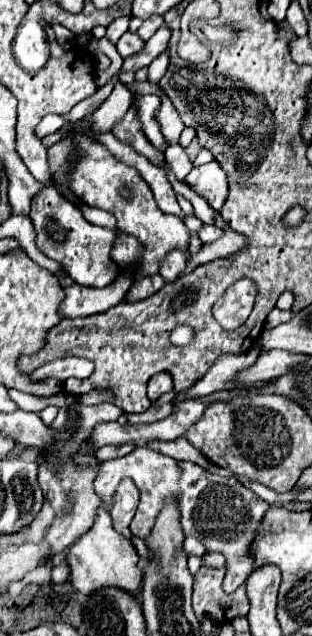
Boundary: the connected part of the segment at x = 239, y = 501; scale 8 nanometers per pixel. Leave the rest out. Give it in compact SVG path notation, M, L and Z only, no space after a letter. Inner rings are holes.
M147 446L135 448L131 454L107 462L99 462L99 472L95 478L95 492L103 498L103 504L111 504L117 482L131 478L141 492L141 502L137 514L131 522L131 532L139 538L149 536L151 524L159 514L159 508L167 500L177 500L183 518L185 536L197 536L203 540L207 550L223 552L227 558L227 570L222 582L225 594L231 594L247 580L247 534L259 526L259 520L269 510L269 504L257 498L249 488L237 482L237 478L225 478L211 474L209 470L193 462L177 462L163 456Z

